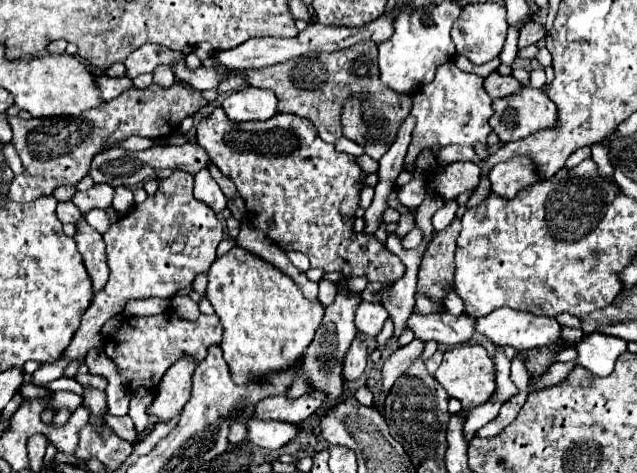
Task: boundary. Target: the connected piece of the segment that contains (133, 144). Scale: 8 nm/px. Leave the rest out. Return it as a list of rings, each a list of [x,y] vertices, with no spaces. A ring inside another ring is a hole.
[[[131,136],[130,139],[126,139],[126,143],[114,143],[118,147],[124,147],[124,149],[136,149],[136,151],[142,151],[142,149],[148,149],[152,147],[154,143],[150,139],[142,139],[140,136]]]

